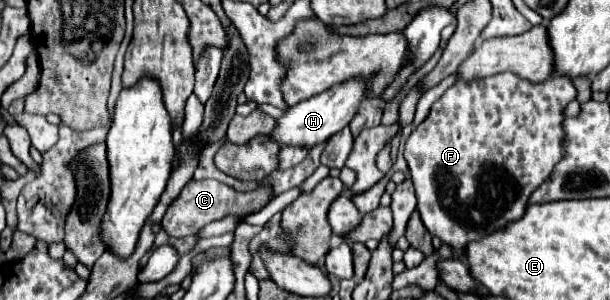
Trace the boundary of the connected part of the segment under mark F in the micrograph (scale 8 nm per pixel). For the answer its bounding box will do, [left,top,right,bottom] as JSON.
[405,72,577,258]

